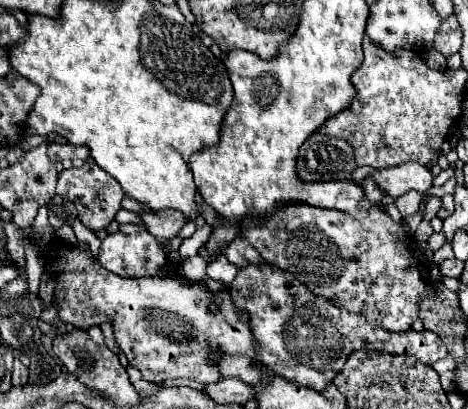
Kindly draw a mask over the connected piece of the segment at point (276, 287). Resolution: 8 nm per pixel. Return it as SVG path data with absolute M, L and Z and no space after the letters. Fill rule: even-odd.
M264 264L256 270L260 276L255 276L255 266L239 269L236 280L230 286L230 294L236 306L250 314L250 328L258 342L258 360L288 382L312 390L324 390L354 350L404 354L414 356L424 364L434 364L448 354L442 340L428 330L408 330L406 334L378 330L378 326L370 326L362 316L350 314L326 298L318 298L302 286L302 282L294 280L289 272L278 270L272 264ZM270 270L273 270L271 274Z

